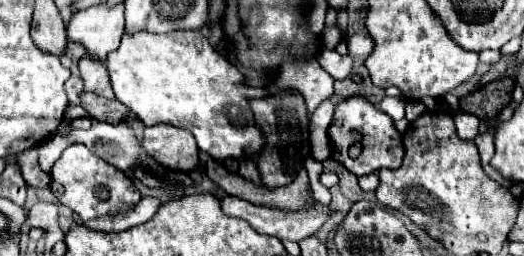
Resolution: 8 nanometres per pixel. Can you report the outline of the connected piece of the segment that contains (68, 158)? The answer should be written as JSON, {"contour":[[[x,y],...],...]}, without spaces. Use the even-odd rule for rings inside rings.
{"contour":[[[75,143],[65,149],[49,171],[49,177],[49,189],[57,195],[59,203],[75,211],[83,221],[127,213],[141,201],[141,195],[133,181],[125,173],[119,173],[119,169],[111,169],[111,165],[105,161],[99,161],[99,157],[95,157],[83,143]]]}

